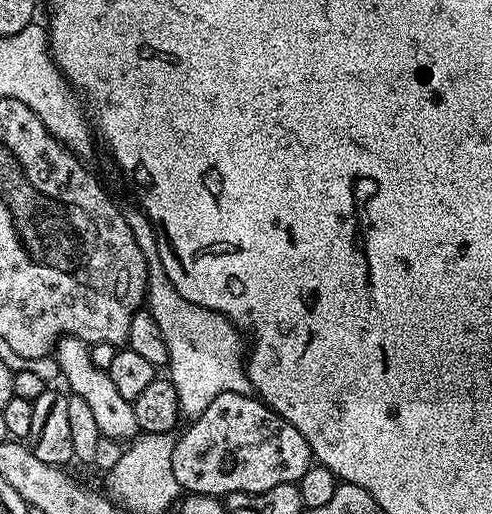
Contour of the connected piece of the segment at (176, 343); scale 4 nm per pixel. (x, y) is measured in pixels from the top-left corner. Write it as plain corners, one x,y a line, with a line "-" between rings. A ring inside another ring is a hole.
145,212
130,213
128,220
130,230
136,239
136,247
146,260
146,300
151,315
160,323
160,335
164,335
164,343
168,343
168,378
174,385
178,403
183,414
197,415
202,413
216,399
216,395
225,393
249,394
250,376
246,373
244,360
244,341
238,338
239,330
223,313
200,307
196,303
188,303
180,291
168,279
164,271
164,263
160,263
158,254
159,238
154,225

